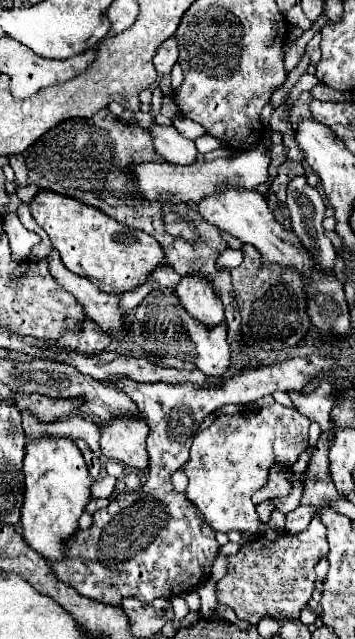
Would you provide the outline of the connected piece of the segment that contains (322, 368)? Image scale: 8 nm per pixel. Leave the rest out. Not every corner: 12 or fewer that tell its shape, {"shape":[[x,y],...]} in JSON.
{"shape":[[310,354],[220,386],[116,378],[150,424],[150,474],[52,564],[118,606],[198,590],[218,554],[170,476],[226,404],[326,378]]}

